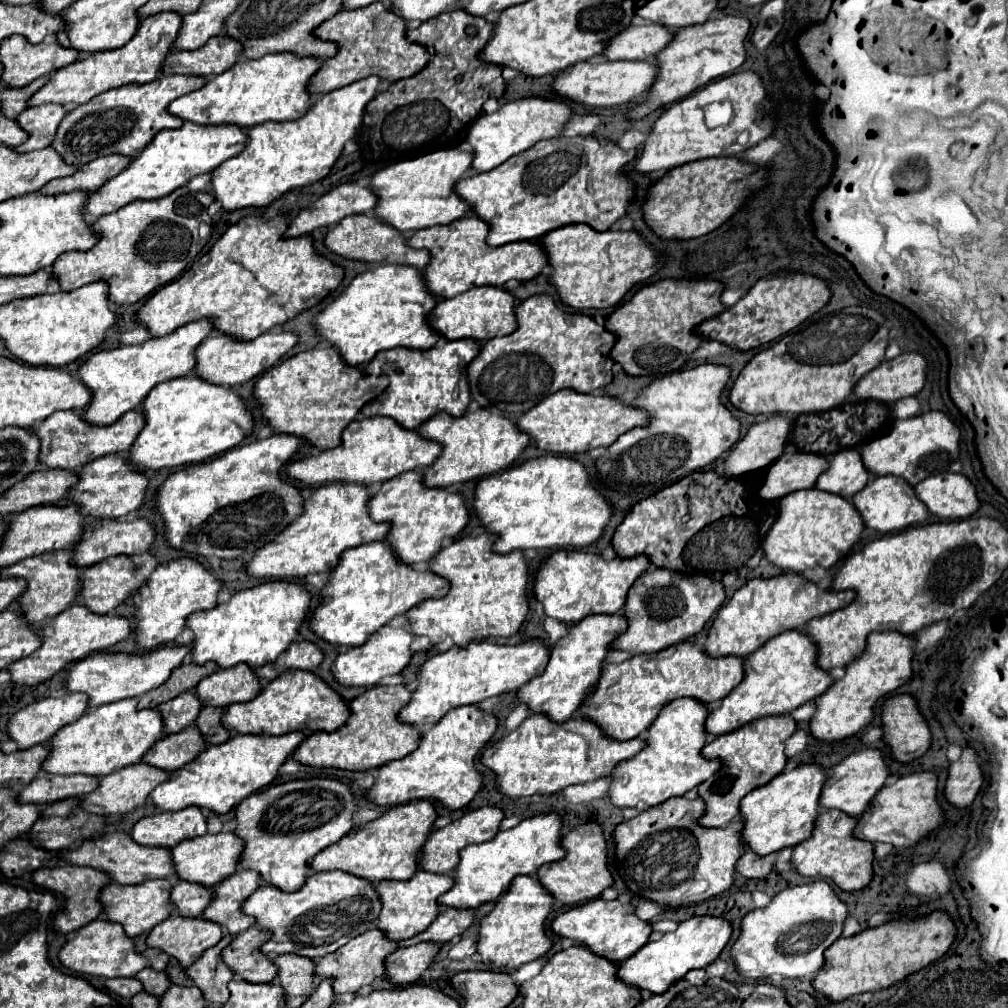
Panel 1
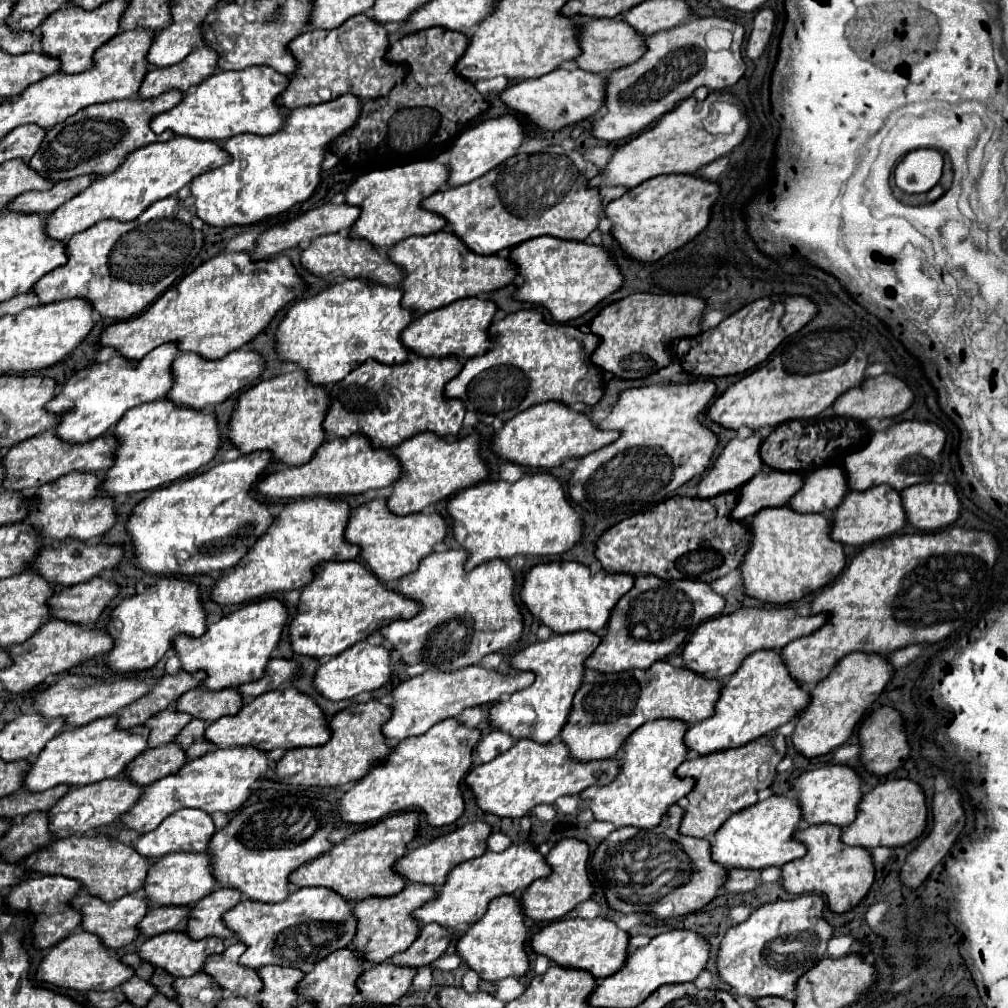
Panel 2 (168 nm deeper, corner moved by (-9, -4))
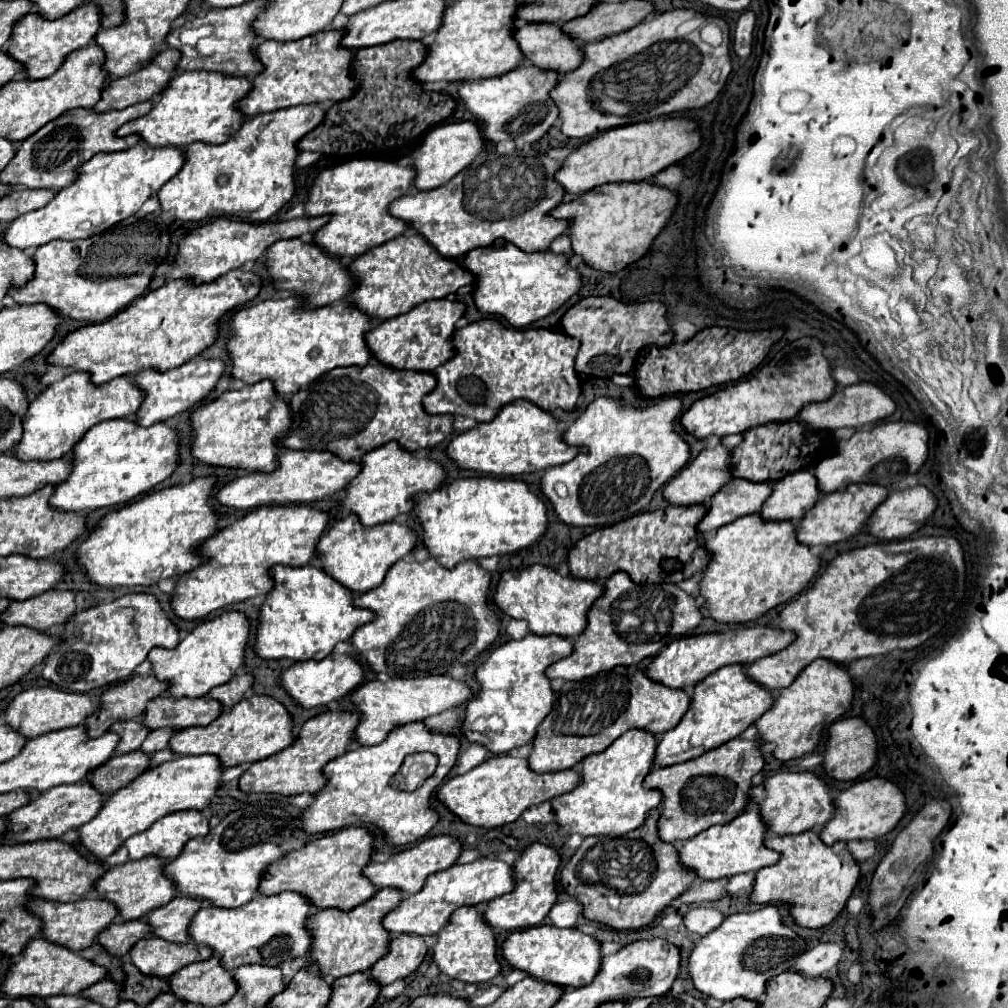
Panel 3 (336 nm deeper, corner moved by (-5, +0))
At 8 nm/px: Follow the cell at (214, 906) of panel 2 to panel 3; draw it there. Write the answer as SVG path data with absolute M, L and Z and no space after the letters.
M177 895L171 903L155 909L145 919L149 921L151 931L157 937L161 937L165 941L173 941L173 943L187 943L187 941L191 941L189 925L193 921L193 915L197 913L197 909L201 909L201 905L203 905L203 901Z

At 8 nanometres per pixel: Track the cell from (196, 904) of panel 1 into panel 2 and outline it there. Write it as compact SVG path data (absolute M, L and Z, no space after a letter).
M151 907L139 929L145 937L155 937L167 931L185 931L189 907Z

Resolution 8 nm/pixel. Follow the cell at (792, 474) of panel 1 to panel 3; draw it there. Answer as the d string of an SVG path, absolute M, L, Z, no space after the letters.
M731 479L707 505L707 515L701 525L697 525L699 533L717 531L725 523L739 519L741 515L757 513L761 505L767 501L771 493L769 481L747 481L747 479Z

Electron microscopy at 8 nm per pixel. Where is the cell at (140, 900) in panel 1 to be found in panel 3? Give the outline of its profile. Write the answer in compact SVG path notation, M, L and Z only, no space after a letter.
M35 897L29 901L29 911L43 919L43 937L49 937L49 941L57 941L59 945L69 945L73 951L83 951L97 943L99 933L105 931L119 915L119 909L107 899L81 899L73 903L61 903Z

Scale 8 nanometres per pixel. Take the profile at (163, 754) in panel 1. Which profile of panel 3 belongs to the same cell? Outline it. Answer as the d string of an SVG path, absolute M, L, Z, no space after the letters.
M143 751L113 755L105 765L101 765L101 769L95 769L89 775L89 781L97 785L103 795L111 795L145 773L149 769L149 761L149 755Z

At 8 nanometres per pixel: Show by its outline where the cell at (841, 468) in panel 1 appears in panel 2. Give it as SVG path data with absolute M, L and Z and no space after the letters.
M821 467L817 471L811 471L803 477L803 485L801 489L789 499L789 507L797 513L831 513L833 509L837 509L837 505L843 501L845 493L847 493L847 475L841 467Z

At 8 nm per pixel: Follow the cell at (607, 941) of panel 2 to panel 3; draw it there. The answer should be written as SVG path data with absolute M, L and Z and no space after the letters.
M537 925L515 931L505 939L503 955L513 967L527 971L531 977L539 977L563 987L589 985L601 967L601 943L575 927L561 929L555 925Z

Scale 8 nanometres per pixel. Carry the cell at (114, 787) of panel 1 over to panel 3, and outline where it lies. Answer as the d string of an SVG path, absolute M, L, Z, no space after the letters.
M79 781L73 785L59 785L45 793L37 793L29 805L13 811L9 815L9 831L7 841L27 843L37 839L57 839L69 829L79 829L87 821L91 821L97 811L103 807L105 795L101 795L89 781Z

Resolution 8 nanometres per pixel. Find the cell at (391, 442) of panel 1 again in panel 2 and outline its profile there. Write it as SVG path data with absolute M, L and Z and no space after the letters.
M351 435L349 439L327 439L313 457L301 467L287 467L283 471L263 477L255 485L255 493L267 499L295 499L295 497L337 497L359 495L369 489L381 489L393 485L401 475L401 465L389 449L369 447L369 439Z

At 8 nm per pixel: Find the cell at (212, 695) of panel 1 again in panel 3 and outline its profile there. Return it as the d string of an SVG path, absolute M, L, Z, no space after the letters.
M163 693L149 701L147 713L143 717L149 729L157 727L195 727L195 725L209 725L221 715L221 703L213 701L211 697L181 697L175 699L169 693Z

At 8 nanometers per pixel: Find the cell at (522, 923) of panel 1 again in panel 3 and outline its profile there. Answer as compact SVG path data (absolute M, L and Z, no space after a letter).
M467 905L453 913L451 925L441 929L433 947L433 963L439 965L441 973L465 981L465 983L485 983L501 973L501 963L497 959L497 939L495 929L485 921L479 907Z

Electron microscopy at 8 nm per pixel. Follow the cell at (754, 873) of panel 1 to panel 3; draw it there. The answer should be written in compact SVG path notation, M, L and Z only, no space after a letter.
M695 879L693 885L679 897L681 903L701 903L701 901L717 901L721 897L725 897L725 887L727 887L729 879L721 879L721 881L701 881Z

